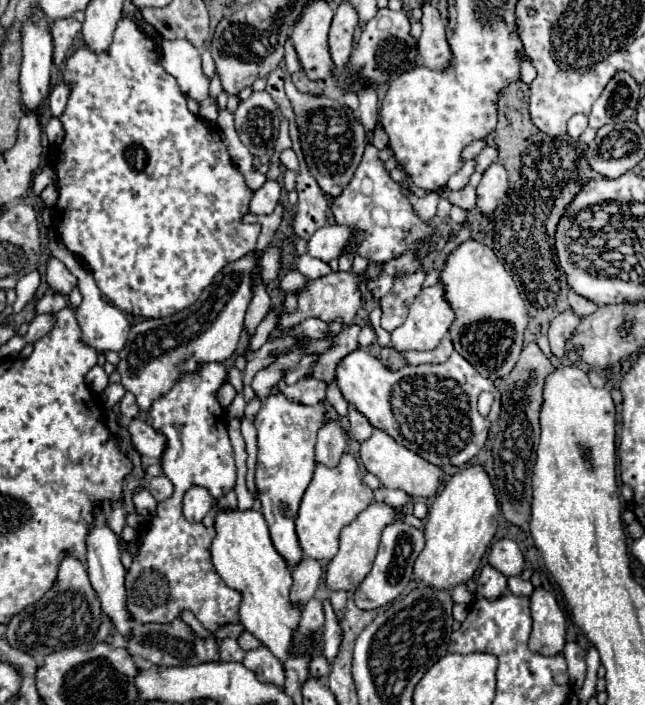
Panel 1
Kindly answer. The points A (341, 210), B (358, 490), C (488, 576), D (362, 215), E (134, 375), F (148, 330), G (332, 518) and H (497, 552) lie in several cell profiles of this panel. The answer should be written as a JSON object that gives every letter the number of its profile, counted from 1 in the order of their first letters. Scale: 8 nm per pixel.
{"A":1,"B":2,"C":3,"D":1,"E":4,"F":4,"G":2,"H":5}

